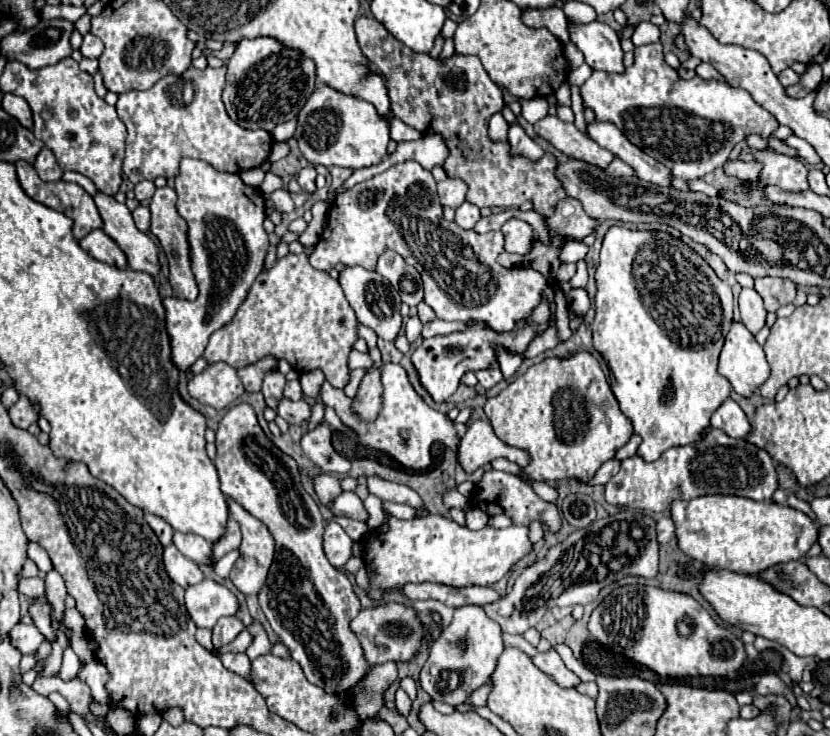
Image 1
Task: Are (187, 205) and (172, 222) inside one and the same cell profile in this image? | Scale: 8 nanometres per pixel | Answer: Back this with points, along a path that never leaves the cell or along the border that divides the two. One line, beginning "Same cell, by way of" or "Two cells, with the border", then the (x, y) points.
Two cells, with the border (174, 189), (178, 197), (177, 211), (188, 225), (191, 267), (199, 290), (199, 296), (196, 298)

